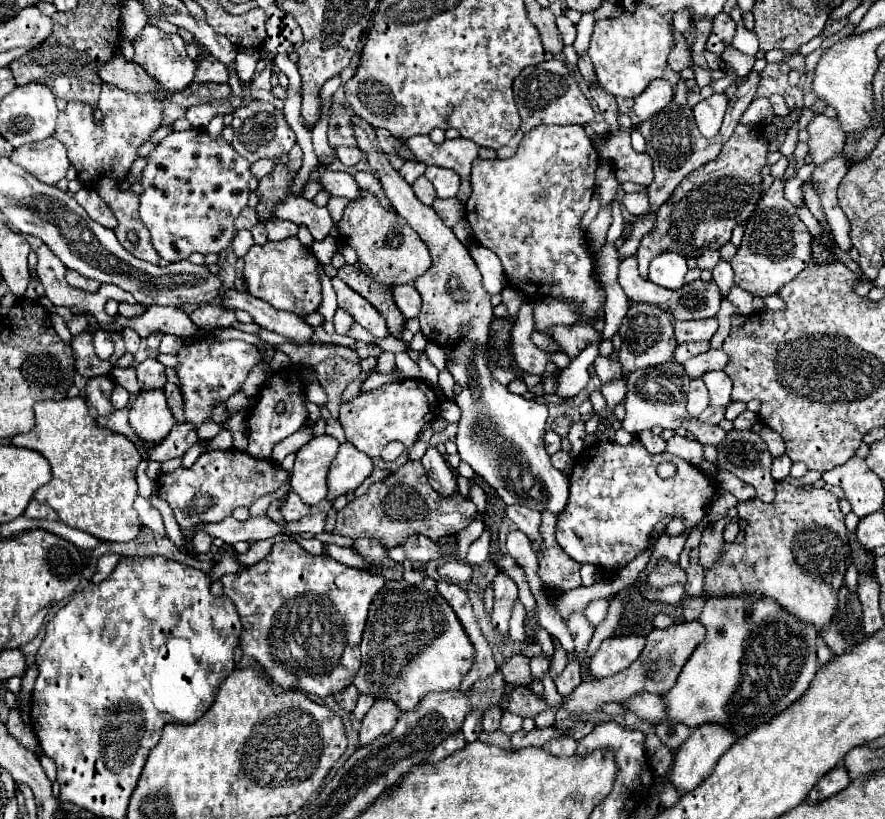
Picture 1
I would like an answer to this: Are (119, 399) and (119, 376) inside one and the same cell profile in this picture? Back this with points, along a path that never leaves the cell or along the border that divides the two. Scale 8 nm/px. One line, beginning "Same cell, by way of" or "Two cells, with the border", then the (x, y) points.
Two cells, with the border (115, 385), (126, 388), (131, 393), (131, 395)

